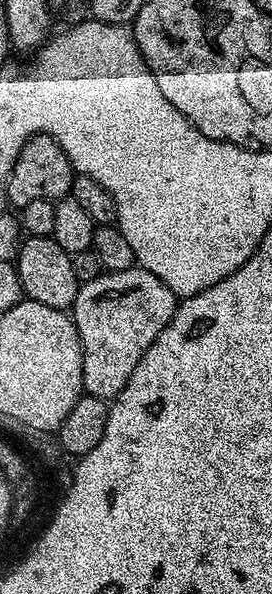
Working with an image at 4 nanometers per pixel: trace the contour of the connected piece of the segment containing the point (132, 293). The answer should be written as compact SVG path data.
M141 267L125 269L124 271L103 272L101 277L91 281L83 281L78 286L78 294L72 306L74 326L82 344L82 387L89 396L103 399L113 399L128 383L132 371L136 371L136 363L144 359L148 347L168 327L172 315L178 310L180 301L174 292L152 271Z

